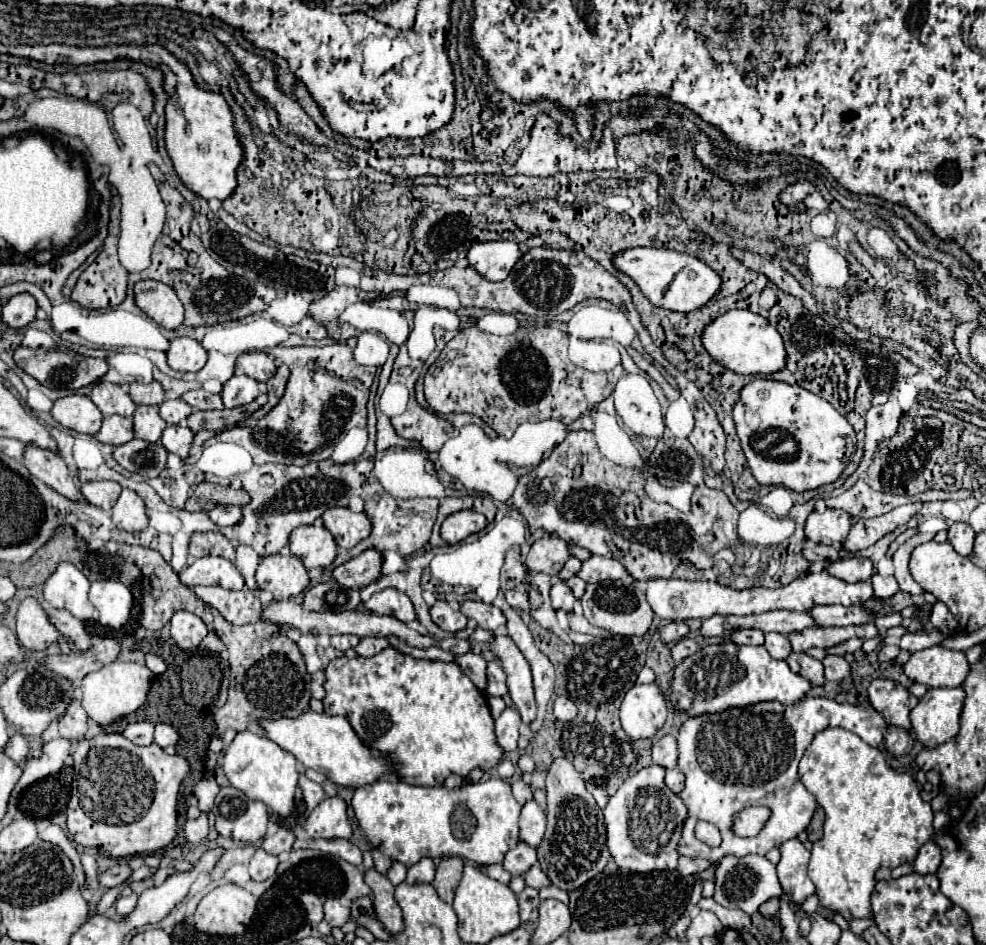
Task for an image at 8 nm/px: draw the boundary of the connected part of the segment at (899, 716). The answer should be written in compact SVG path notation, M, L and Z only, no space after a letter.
M879 678L871 682L867 692L869 692L869 702L885 718L887 724L893 724L905 730L911 728L909 712L911 708L917 706L919 700L913 694L909 694L907 688L903 688L899 682Z

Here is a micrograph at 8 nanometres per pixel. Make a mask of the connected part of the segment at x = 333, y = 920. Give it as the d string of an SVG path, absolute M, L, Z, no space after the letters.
M328 898L323 905L324 919L331 924L331 926L343 926L349 920L349 908L341 906L337 898Z

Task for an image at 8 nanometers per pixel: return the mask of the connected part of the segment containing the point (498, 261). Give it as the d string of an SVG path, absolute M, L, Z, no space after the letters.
M509 240L481 242L471 246L467 252L469 266L491 282L505 280L521 256L523 254L519 252L519 246Z

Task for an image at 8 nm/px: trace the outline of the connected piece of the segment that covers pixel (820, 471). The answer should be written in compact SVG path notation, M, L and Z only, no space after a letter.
M757 378L739 390L733 422L747 464L763 486L785 486L795 492L835 482L851 456L857 438L851 424L825 398L785 382Z

